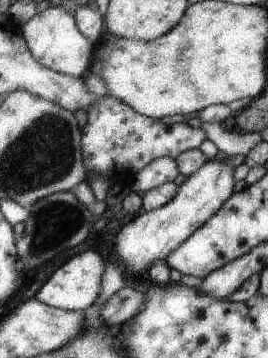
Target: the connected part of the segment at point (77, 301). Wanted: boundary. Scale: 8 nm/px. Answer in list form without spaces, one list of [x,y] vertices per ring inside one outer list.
[[[94,250],[82,251],[60,265],[35,295],[36,299],[56,309],[87,311],[100,297],[103,289],[103,275],[107,271],[107,263]]]

